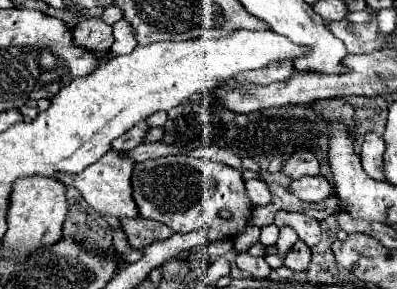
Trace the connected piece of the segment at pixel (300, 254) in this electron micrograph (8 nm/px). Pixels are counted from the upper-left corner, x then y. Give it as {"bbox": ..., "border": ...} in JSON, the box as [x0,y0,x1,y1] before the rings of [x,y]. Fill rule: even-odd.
{"bbox":[284,241,310,271],"border":[[[296,241],[296,245],[288,251],[284,265],[292,271],[306,271],[310,265],[310,247],[302,241]]]}

